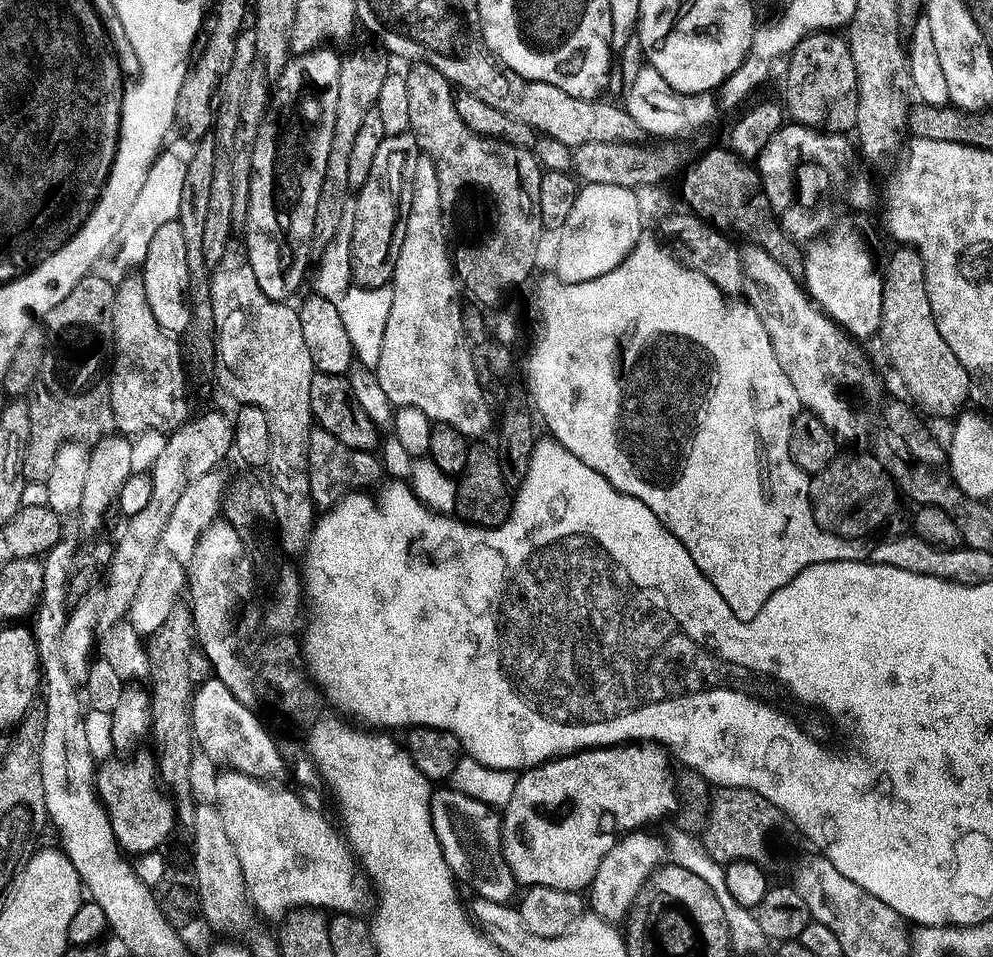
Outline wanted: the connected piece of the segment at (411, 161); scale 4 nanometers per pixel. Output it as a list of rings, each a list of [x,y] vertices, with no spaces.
[[[411,134],[385,136],[366,186],[358,189],[354,200],[354,234],[352,235],[352,279],[362,288],[388,288],[392,283],[398,254],[406,238],[406,222],[410,218],[410,191],[416,163],[421,158],[420,144]]]

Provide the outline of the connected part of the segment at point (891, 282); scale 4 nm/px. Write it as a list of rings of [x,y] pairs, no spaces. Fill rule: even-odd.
[[[911,246],[897,248],[900,249],[893,254],[888,272],[883,275],[884,313],[879,335],[884,338],[884,348],[909,394],[932,416],[959,417],[972,395],[972,379],[954,350],[946,346],[946,338],[938,334],[920,253]]]

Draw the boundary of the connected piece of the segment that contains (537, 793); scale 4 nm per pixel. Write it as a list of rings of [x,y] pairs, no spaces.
[[[636,742],[631,746],[617,746],[614,748],[600,748],[586,752],[578,752],[574,756],[561,756],[559,760],[550,760],[539,768],[529,768],[519,777],[517,790],[510,799],[508,807],[503,809],[502,823],[504,825],[504,857],[508,863],[508,869],[514,874],[517,885],[525,889],[553,888],[554,890],[566,890],[567,892],[583,893],[593,882],[598,874],[602,860],[606,858],[610,850],[621,837],[631,832],[639,832],[647,829],[647,824],[656,824],[667,816],[675,817],[680,803],[678,791],[678,772],[672,769],[673,757],[669,749],[655,742]]]

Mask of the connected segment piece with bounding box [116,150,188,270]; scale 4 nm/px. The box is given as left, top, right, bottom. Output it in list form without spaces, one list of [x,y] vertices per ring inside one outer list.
[[[166,150],[162,152],[151,168],[146,185],[142,188],[141,197],[137,205],[130,210],[126,223],[122,226],[122,234],[116,248],[116,264],[122,270],[143,267],[146,255],[149,254],[150,243],[154,235],[162,230],[163,226],[175,223],[180,216],[181,204],[185,194],[188,166],[184,158]]]

